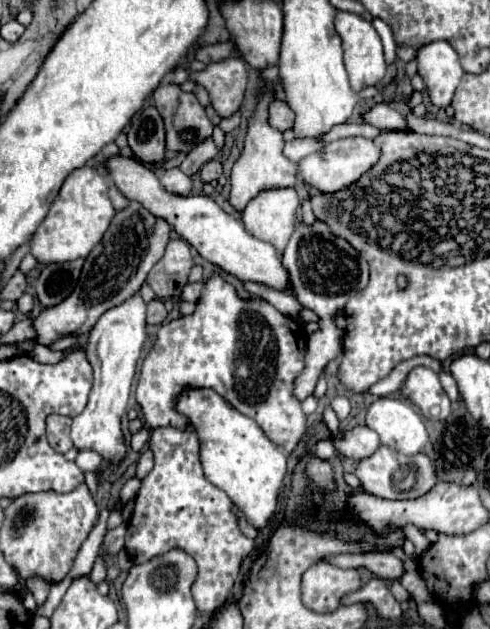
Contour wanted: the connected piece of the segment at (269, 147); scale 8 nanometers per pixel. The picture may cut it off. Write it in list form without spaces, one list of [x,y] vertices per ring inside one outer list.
[[[261,93],[259,105],[255,109],[255,115],[249,119],[249,129],[245,137],[245,147],[241,157],[235,161],[231,171],[231,193],[229,203],[235,211],[243,213],[245,205],[257,197],[257,193],[265,189],[285,189],[295,185],[297,181],[297,163],[291,163],[287,157],[283,157],[283,137],[281,131],[267,125],[267,105],[273,101],[273,93]]]

